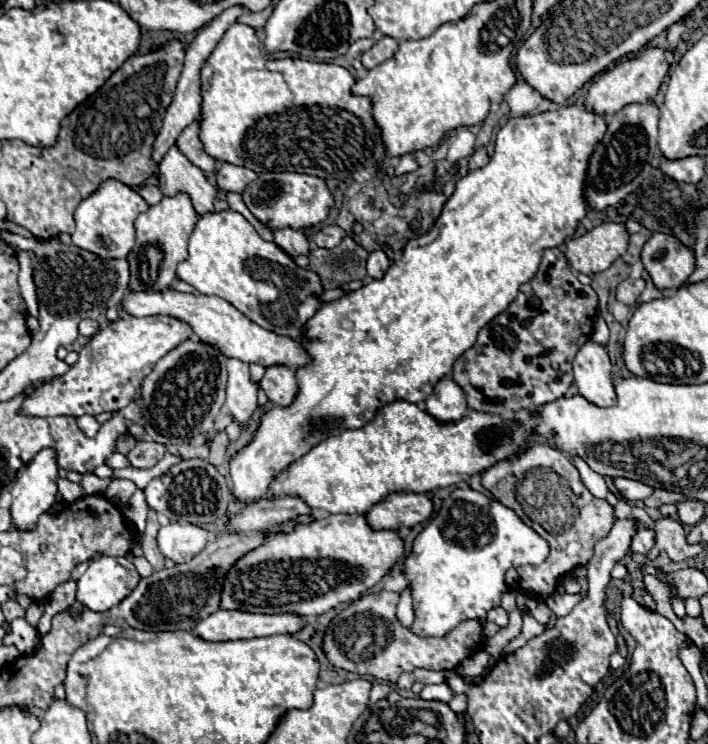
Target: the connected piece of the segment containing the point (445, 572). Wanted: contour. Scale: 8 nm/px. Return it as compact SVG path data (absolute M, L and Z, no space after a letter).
M473 489L453 491L449 499L443 501L441 509L429 521L429 525L415 537L411 555L403 561L403 575L409 581L415 609L415 621L411 625L411 631L421 637L445 637L447 633L451 633L451 629L467 619L485 621L487 613L493 607L501 605L501 595L507 591L507 569L519 565L539 565L547 559L547 555L547 541L541 539L531 527L527 527L515 515L515 511Z

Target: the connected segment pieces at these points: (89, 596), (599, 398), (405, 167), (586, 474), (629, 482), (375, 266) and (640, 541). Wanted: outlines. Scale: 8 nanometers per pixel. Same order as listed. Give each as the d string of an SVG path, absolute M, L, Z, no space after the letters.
M101 557L77 581L77 601L91 611L109 611L139 583L141 575L129 557Z
M587 341L573 361L575 383L579 393L599 407L615 405L615 391L611 383L611 361L601 343Z
M407 153L407 155L403 155L403 157L399 159L399 165L395 167L395 175L411 173L411 171L415 171L417 167L419 167L419 161L417 161L417 157L415 157L413 153Z
M575 457L575 459L573 459L573 463L575 463L575 467L579 469L579 473L581 473L581 479L583 479L585 487L587 487L595 497L599 497L599 499L607 499L607 495L609 495L607 481L605 481L601 475L597 475L595 471L591 471L591 469L587 467L587 463L585 463L585 461L581 461L579 457Z
M623 477L613 479L613 487L629 503L639 503L639 501L647 499L653 493L653 489L649 485L645 485L641 481L633 481L633 479L623 479Z
M375 251L367 259L367 275L371 279L381 279L389 269L389 259L383 251Z
M639 529L633 537L631 551L633 553L647 553L655 545L655 531L653 529Z

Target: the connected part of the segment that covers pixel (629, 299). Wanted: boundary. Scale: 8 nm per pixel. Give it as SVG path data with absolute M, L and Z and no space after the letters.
M625 279L617 287L617 301L625 303L625 305L633 305L637 301L637 297L641 295L641 289L643 289L643 281Z

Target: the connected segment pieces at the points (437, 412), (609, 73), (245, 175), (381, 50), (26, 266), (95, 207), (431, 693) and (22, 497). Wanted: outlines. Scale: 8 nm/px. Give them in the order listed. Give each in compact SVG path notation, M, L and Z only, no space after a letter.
M441 379L425 401L427 413L439 423L453 423L465 415L467 401L459 385L451 379Z
M647 47L639 51L637 57L619 61L613 69L607 69L591 83L589 95L585 99L585 107L589 111L595 111L597 115L613 115L629 103L645 103L645 101L655 99L663 83L663 77L669 71L671 61L673 61L673 51L663 49L663 47Z
M223 163L217 169L217 187L225 193L243 193L243 189L255 181L257 173L247 167L237 167L231 163Z
M385 35L385 37L381 37L369 51L363 53L361 61L363 61L363 65L365 65L367 69L371 69L371 67L375 67L375 65L379 65L379 63L391 59L393 53L397 51L397 47L399 47L399 43L397 43L393 37L387 37L387 35Z
M19 251L17 253L19 265L21 265L21 273L19 273L19 287L21 287L21 295L27 303L29 315L39 317L39 301L37 301L37 293L35 293L35 283L33 283L33 269L31 269L31 257L27 251Z
M109 179L101 183L101 187L83 199L79 207L75 209L75 223L77 229L71 235L73 243L81 249L87 249L99 257L111 257L111 259L125 259L135 243L135 229L133 221L139 213L145 213L149 205L139 197L137 191L129 189L127 185Z
M439 683L439 685L425 685L423 691L419 693L419 697L427 701L443 701L449 703L453 699L453 689L447 683Z
M41 449L33 461L29 465L25 465L21 477L17 479L17 483L13 485L13 505L11 505L11 515L13 515L13 521L15 521L15 527L17 529L33 529L35 527L35 521L41 513L45 513L55 501L57 501L57 471L59 471L59 465L57 465L57 453L55 449Z

